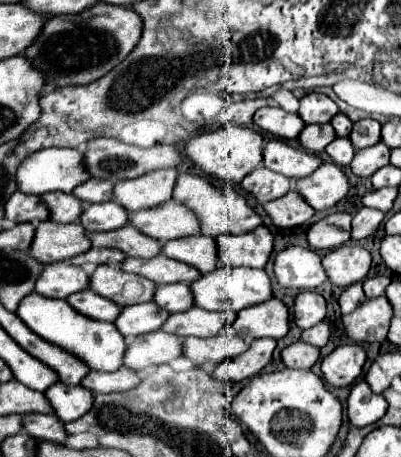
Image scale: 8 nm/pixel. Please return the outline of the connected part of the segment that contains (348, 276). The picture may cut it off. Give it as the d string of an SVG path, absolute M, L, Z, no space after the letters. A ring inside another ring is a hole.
M343 244L323 258L323 266L333 284L347 288L367 278L367 272L371 268L371 252L363 246Z

